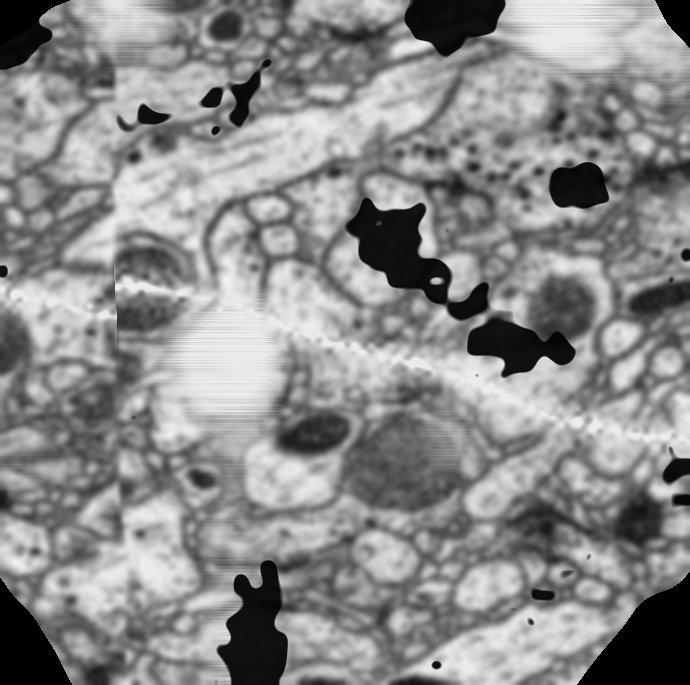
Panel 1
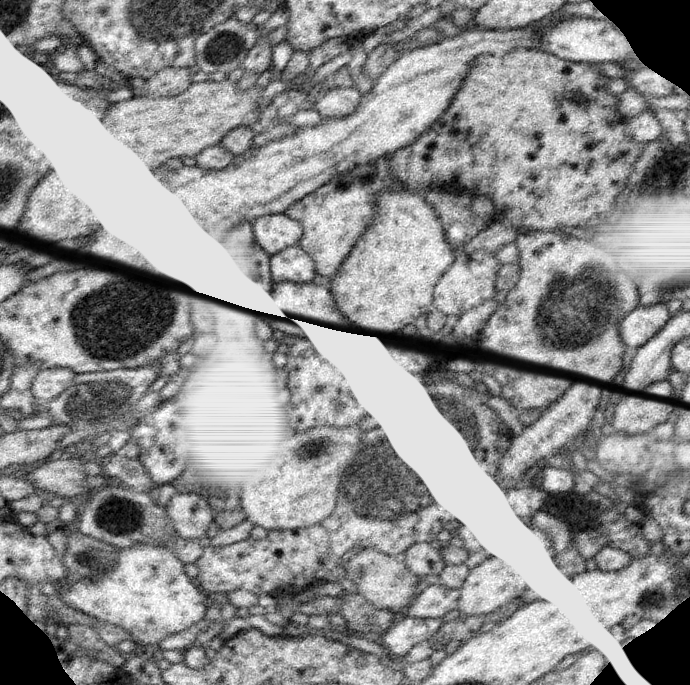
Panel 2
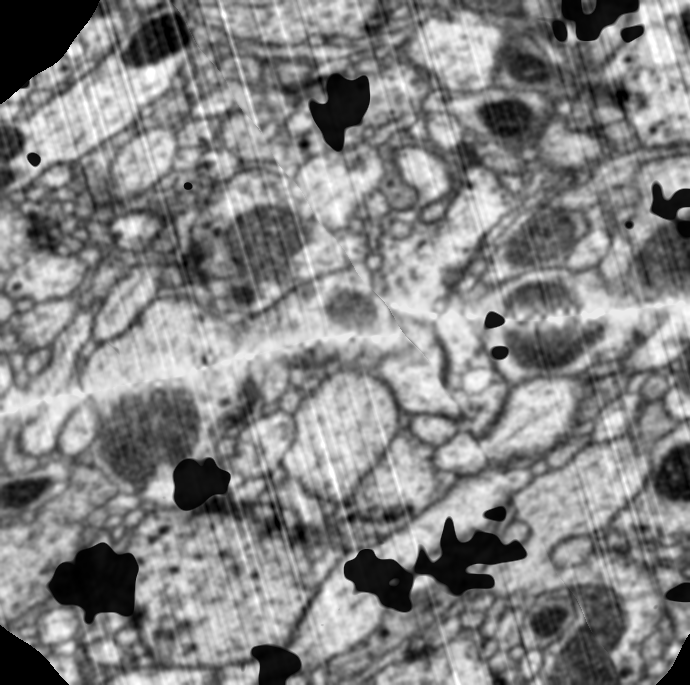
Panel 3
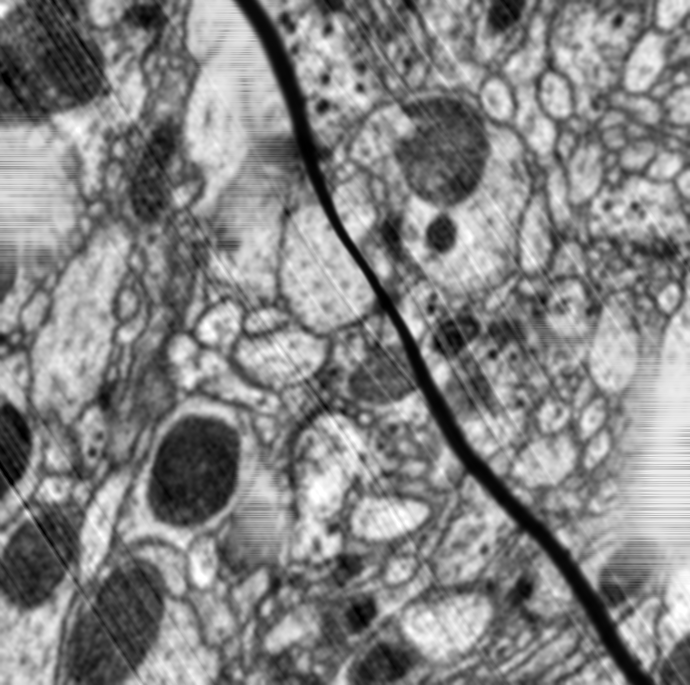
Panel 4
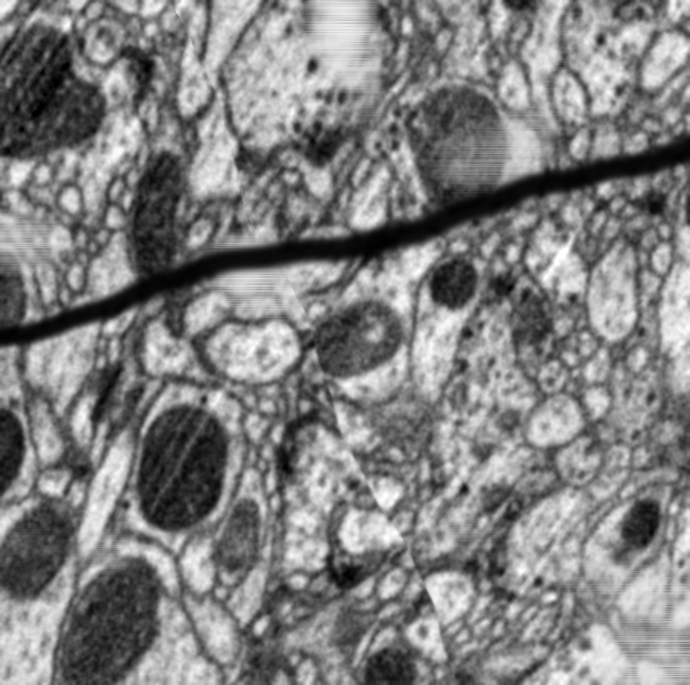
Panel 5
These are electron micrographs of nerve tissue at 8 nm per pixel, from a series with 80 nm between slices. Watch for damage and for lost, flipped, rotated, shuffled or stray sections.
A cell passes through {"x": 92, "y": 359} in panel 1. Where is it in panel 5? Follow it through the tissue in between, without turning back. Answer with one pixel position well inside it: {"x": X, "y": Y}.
{"x": 188, "y": 455}

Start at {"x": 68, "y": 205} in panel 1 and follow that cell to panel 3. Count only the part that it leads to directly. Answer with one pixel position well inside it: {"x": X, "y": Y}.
{"x": 617, "y": 418}

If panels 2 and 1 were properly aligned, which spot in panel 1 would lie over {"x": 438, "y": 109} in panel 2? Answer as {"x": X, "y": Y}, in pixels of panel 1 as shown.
{"x": 436, "y": 109}

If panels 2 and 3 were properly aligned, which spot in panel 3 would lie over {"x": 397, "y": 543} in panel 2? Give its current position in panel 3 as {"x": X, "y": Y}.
{"x": 247, "y": 180}

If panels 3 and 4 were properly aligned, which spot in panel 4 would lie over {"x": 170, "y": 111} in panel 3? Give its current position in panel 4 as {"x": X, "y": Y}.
{"x": 627, "y": 424}

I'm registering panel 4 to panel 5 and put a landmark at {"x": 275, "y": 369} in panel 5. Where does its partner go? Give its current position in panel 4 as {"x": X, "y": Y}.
{"x": 292, "y": 376}

